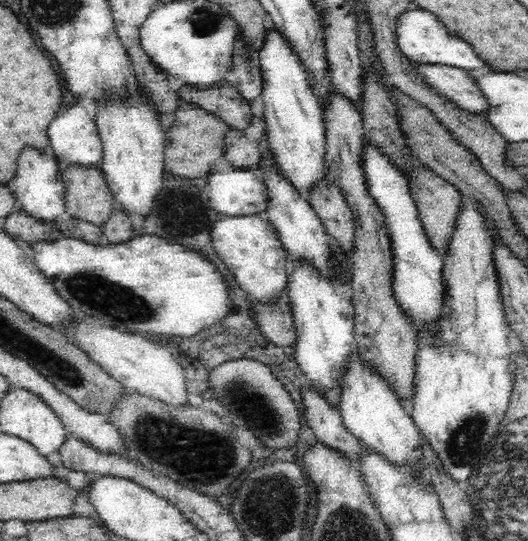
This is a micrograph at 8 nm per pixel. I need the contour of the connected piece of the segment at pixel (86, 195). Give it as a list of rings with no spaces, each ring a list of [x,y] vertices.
[[[79,163],[63,166],[65,211],[102,227],[116,205],[100,166],[86,167]]]

